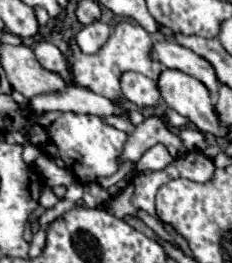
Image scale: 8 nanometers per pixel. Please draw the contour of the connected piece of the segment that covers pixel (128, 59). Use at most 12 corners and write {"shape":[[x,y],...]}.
{"shape":[[122,21],[106,45],[86,55],[72,43],[76,83],[122,101],[118,77],[158,79],[152,37]]}

